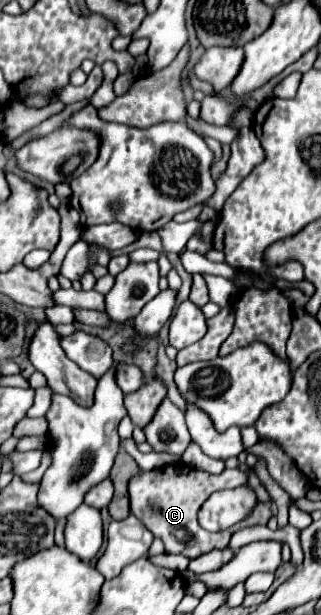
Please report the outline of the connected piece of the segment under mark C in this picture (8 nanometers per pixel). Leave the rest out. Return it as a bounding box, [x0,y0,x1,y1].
[129,462,277,558]

